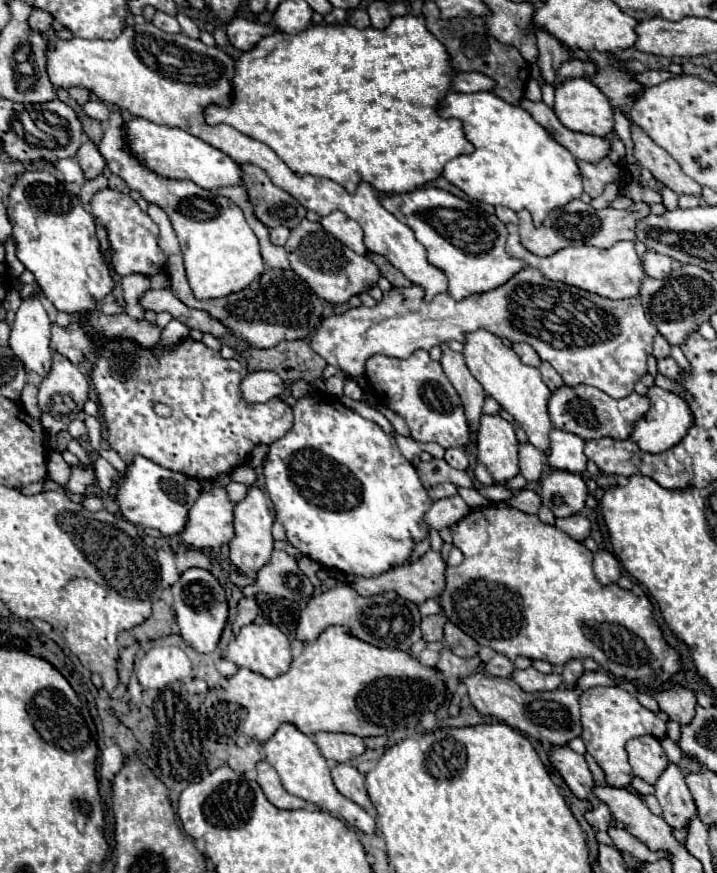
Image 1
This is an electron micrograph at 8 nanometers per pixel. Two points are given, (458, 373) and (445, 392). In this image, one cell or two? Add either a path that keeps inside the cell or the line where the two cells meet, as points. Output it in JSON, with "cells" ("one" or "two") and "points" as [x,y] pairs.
{"cells":"two","points":[[440,360],[445,375],[447,375],[453,387],[461,396],[469,427]]}

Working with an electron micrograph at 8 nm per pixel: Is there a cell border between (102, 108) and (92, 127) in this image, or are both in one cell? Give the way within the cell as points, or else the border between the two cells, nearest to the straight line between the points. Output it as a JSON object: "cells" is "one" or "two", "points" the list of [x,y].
{"cells":"two","points":[[83,111],[85,111],[85,113],[89,115],[89,117],[97,119],[97,121],[100,121],[104,124]]}

